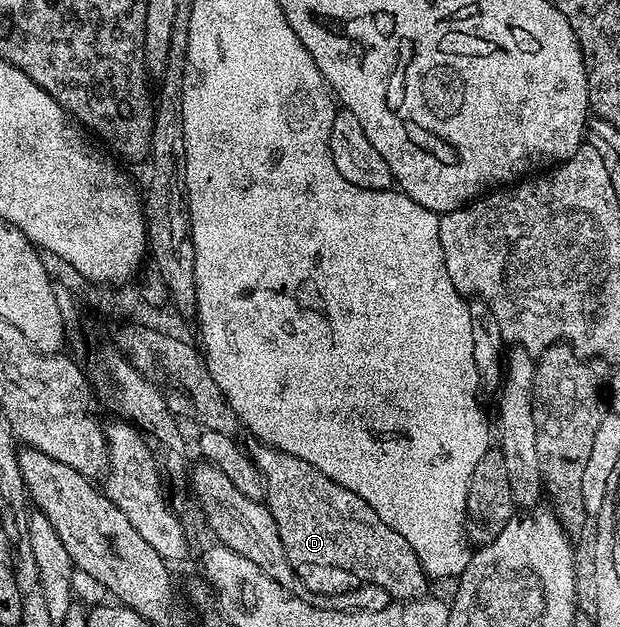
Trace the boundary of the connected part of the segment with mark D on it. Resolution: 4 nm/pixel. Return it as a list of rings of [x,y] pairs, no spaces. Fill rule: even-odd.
[[[257,439],[251,442],[248,452],[262,472],[264,504],[276,523],[288,563],[309,589],[317,593],[344,593],[356,585],[375,585],[384,587],[384,591],[388,591],[390,598],[396,601],[415,601],[427,596],[428,578],[416,551],[408,539],[404,539],[400,531],[392,531],[392,527],[388,527],[388,523],[384,523],[384,519],[380,519],[380,515],[376,515],[376,511],[372,511],[372,507],[360,499],[360,495],[348,491],[348,487],[340,487],[340,483],[328,479],[324,471],[312,467],[312,463],[296,455],[263,445]]]

